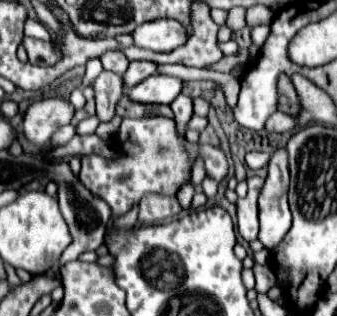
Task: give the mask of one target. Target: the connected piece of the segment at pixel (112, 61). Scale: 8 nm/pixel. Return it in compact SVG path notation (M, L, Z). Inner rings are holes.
M107 52L107 54L103 54L101 62L103 62L105 70L115 72L115 74L123 74L123 70L129 68L129 60L121 52Z

